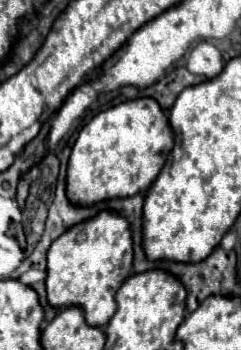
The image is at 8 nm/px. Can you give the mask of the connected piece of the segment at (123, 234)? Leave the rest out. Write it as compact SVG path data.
M101 209L95 217L73 225L59 235L47 251L49 275L47 299L53 307L79 305L89 325L105 327L117 311L115 295L133 269L133 229L131 223L111 209Z

